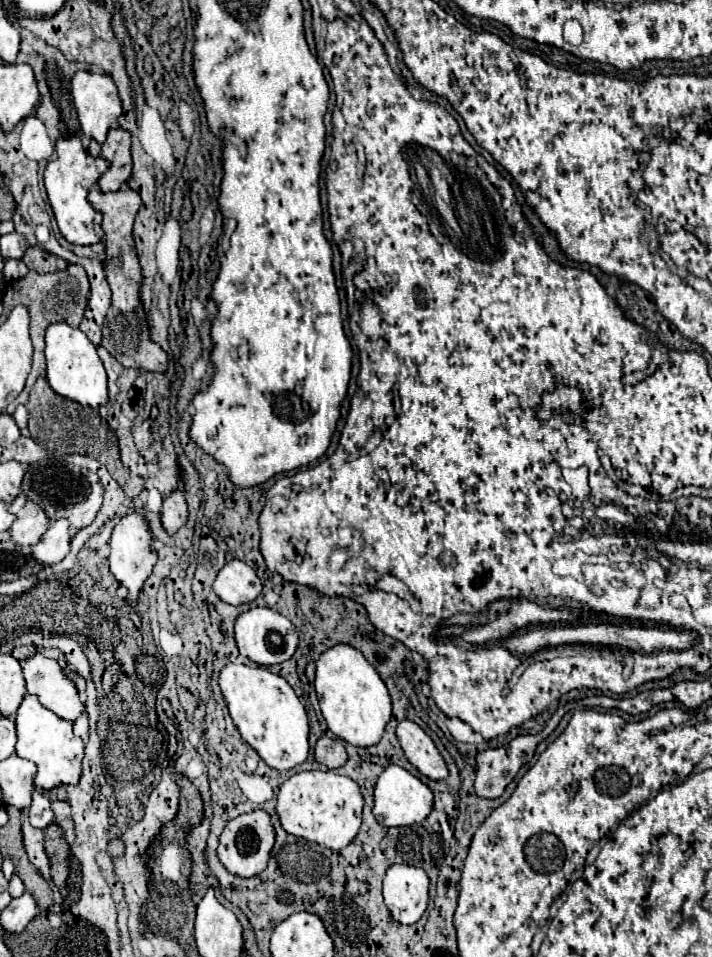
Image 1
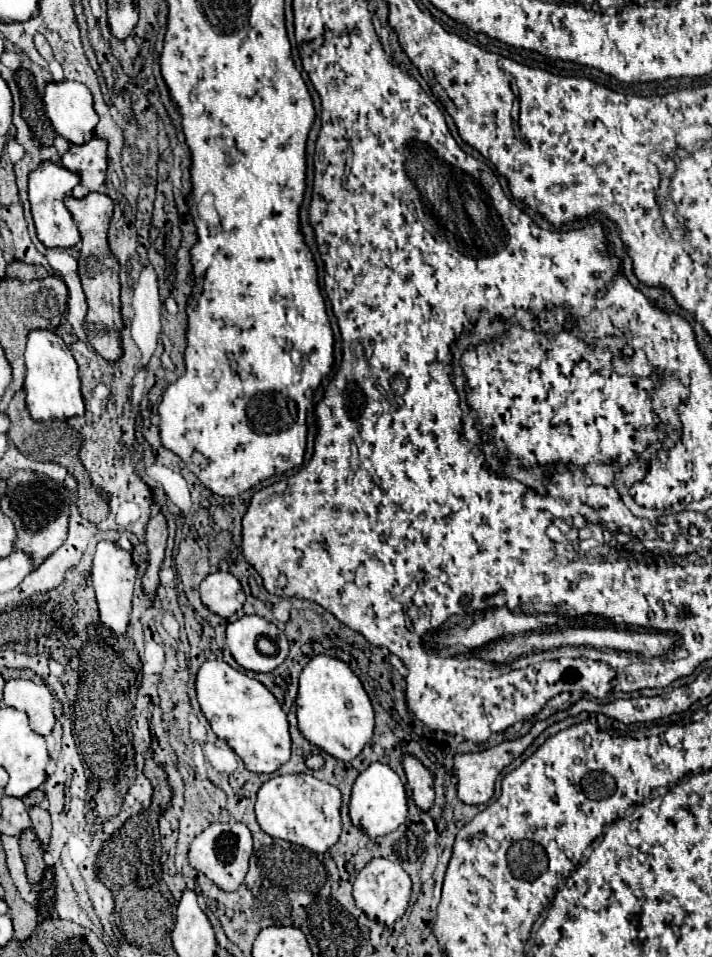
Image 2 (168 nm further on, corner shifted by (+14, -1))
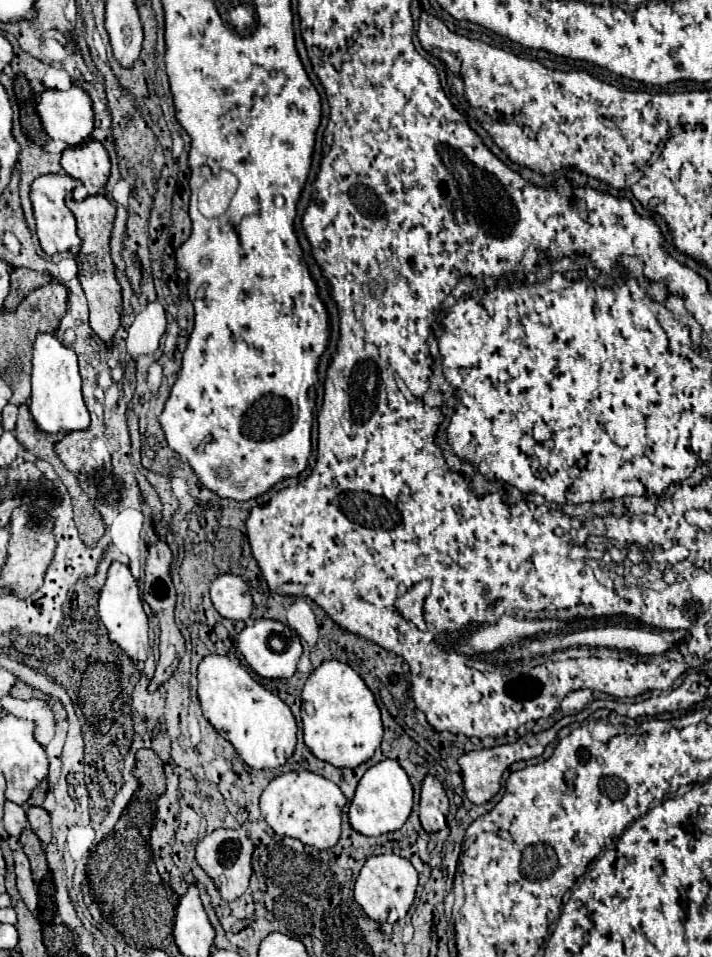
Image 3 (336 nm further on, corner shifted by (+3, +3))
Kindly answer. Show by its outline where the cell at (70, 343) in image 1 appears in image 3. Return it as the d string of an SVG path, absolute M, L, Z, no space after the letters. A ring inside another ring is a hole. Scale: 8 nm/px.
M41 334L35 340L33 350L33 374L31 374L31 404L29 412L39 432L43 434L59 434L59 432L75 432L89 428L89 412L81 394L81 376L77 354L63 346L55 334Z

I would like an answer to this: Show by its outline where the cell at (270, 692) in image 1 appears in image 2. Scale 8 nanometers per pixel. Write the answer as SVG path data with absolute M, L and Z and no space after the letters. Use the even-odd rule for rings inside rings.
M208 660L200 666L200 670L196 674L196 692L198 692L200 708L202 708L204 716L208 718L208 722L210 722L212 730L216 732L216 736L230 744L230 748L242 758L244 766L250 772L272 774L282 764L288 762L288 758L290 758L288 720L286 720L286 714L284 714L282 706L278 704L276 696L262 682L258 682L256 678L250 678L248 674L244 674L240 670L234 670L224 660Z

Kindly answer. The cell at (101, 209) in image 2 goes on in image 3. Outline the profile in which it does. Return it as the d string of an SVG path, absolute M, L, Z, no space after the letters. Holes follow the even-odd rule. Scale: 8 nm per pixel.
M103 194L89 196L81 202L75 202L71 196L67 196L65 204L77 220L77 236L81 238L81 248L75 260L79 266L77 278L89 302L89 326L109 346L121 322L121 288L115 280L115 266L109 256L109 236L115 220L115 204Z

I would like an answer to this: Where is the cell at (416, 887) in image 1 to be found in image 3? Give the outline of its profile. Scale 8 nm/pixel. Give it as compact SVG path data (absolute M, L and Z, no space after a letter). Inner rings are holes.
M393 852L389 854L379 854L379 856L373 856L369 858L357 880L355 880L355 902L363 908L363 912L383 924L383 922L389 922L389 924L395 924L399 918L405 918L407 910L411 908L413 904L413 898L415 898L415 888L417 888L417 872L413 868L413 864L407 860L407 858L401 858Z

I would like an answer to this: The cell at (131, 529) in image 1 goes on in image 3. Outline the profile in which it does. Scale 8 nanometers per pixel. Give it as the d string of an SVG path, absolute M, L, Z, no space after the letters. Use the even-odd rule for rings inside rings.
M119 562L111 564L107 582L105 582L103 590L99 592L99 618L107 628L109 640L115 642L127 658L131 658L133 662L145 662L147 650L149 650L147 616L143 612L143 604L139 598L139 586L137 586L135 578L131 576L129 568Z

